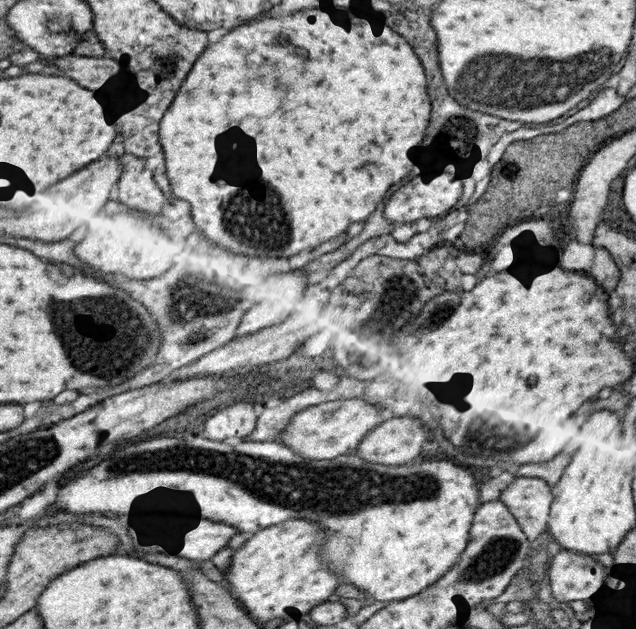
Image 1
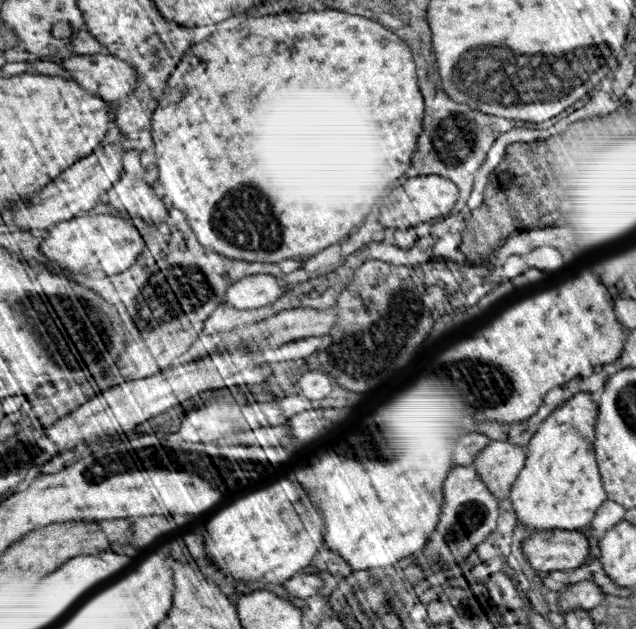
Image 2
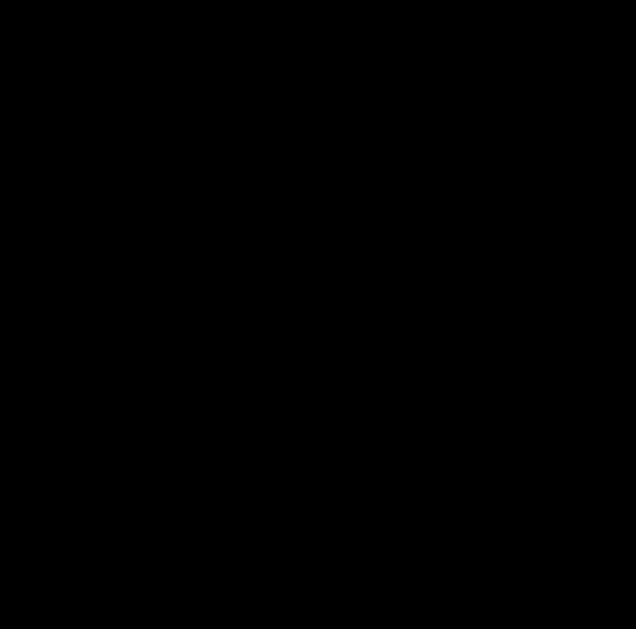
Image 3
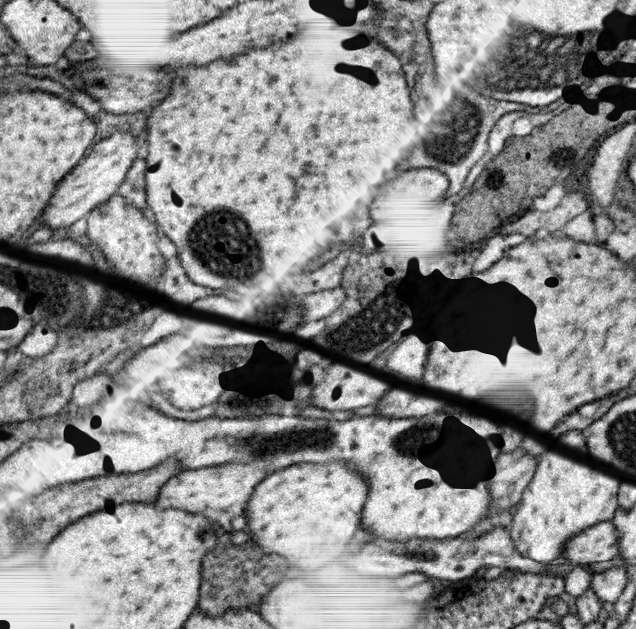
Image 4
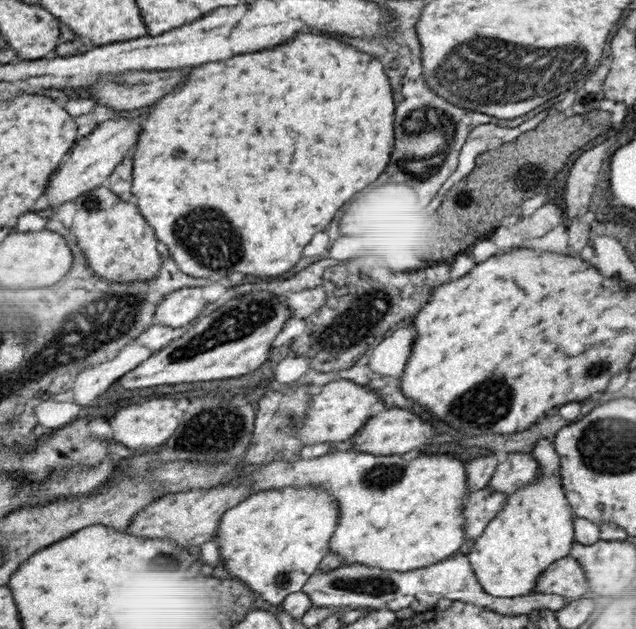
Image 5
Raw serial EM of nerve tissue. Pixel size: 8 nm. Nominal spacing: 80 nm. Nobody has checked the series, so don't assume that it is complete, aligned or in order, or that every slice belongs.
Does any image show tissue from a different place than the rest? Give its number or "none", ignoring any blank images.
none

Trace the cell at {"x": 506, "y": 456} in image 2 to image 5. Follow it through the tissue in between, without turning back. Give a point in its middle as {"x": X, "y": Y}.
{"x": 512, "y": 472}

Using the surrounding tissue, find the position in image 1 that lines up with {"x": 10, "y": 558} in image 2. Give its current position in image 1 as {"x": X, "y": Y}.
{"x": 31, "y": 560}

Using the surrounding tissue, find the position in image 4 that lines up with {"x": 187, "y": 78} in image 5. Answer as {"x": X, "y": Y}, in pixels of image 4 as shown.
{"x": 206, "y": 79}

